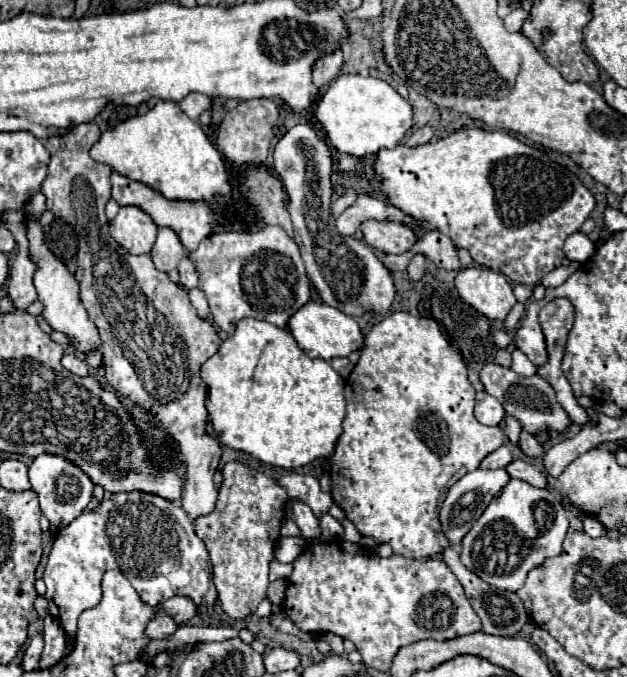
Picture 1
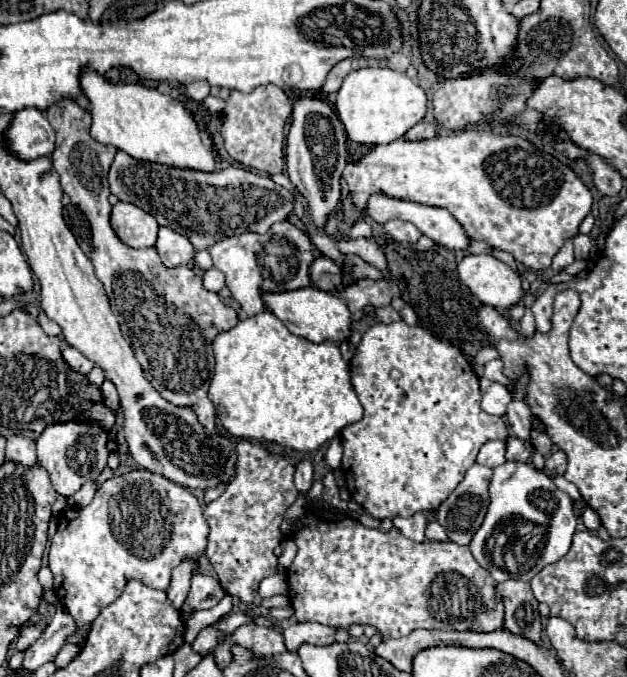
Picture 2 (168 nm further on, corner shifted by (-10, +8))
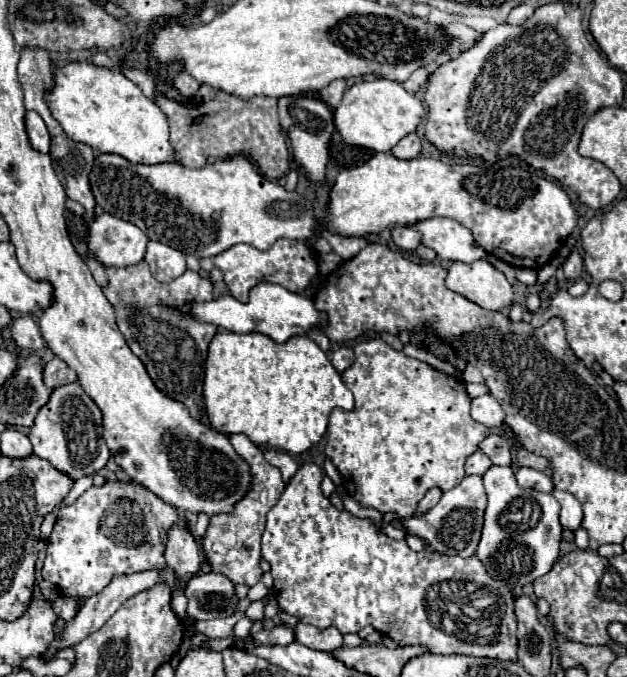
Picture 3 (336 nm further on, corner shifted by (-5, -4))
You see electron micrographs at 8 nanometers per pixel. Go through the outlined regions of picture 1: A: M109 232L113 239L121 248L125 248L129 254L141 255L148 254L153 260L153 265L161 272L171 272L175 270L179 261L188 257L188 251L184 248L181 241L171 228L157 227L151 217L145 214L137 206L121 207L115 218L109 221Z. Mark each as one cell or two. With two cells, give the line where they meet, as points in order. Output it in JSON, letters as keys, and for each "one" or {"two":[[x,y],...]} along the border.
{"A":{"two":[[158,227],[155,240],[150,252]]}}

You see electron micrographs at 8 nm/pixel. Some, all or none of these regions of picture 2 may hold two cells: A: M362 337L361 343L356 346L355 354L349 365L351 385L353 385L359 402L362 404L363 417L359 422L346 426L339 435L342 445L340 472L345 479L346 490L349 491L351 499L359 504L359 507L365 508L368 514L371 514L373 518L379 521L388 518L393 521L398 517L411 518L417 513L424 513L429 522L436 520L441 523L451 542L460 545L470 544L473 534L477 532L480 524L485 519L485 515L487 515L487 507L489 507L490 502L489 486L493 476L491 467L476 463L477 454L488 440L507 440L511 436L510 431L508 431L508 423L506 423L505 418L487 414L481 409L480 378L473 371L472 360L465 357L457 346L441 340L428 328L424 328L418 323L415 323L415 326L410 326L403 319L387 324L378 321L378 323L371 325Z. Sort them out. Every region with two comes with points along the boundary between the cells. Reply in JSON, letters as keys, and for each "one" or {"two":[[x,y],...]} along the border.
{"A":{"two":[[475,463],[464,472],[460,482],[440,504],[435,511],[435,519]]}}

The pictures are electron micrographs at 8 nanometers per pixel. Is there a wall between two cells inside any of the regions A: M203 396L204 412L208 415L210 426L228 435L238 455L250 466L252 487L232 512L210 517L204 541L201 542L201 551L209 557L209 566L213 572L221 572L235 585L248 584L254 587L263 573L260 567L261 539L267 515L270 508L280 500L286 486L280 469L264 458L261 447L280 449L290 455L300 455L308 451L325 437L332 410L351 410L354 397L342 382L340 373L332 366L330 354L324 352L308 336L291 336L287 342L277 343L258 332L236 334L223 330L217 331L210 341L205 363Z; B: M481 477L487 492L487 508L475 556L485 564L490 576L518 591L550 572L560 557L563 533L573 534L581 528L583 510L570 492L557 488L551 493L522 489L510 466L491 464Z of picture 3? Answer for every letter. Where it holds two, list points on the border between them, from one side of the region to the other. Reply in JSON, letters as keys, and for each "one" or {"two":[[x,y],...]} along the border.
{"A":{"two":[[228,435],[230,433],[243,433],[260,447]]},"B":{"two":[[551,492],[551,495],[559,504],[558,519],[564,531]]}}

